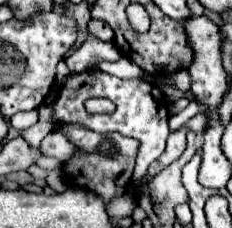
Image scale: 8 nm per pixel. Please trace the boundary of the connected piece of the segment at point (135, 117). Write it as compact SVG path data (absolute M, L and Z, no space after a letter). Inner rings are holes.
M93 68L83 74L71 74L67 80L61 84L59 94L53 102L53 122L55 124L81 124L93 132L119 132L123 136L137 138L141 142L139 154L137 154L137 166L135 166L135 178L145 176L147 168L151 162L155 162L163 150L165 150L165 140L169 136L169 102L155 84L147 82L145 78L131 78L131 80L121 80L113 74L107 74L99 68ZM103 96L109 98L117 110L110 115L91 115L83 102L87 98Z

